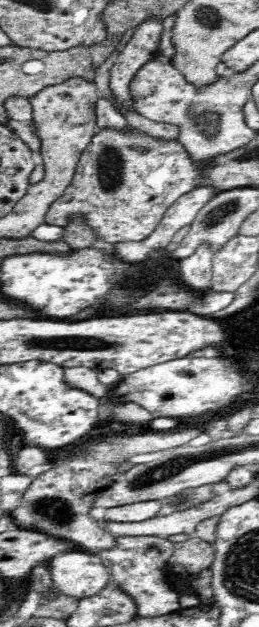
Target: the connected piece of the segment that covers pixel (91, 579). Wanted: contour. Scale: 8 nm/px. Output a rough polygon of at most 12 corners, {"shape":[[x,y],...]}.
{"shape":[[81,549],[54,556],[54,586],[79,600],[112,580],[105,563]]}

